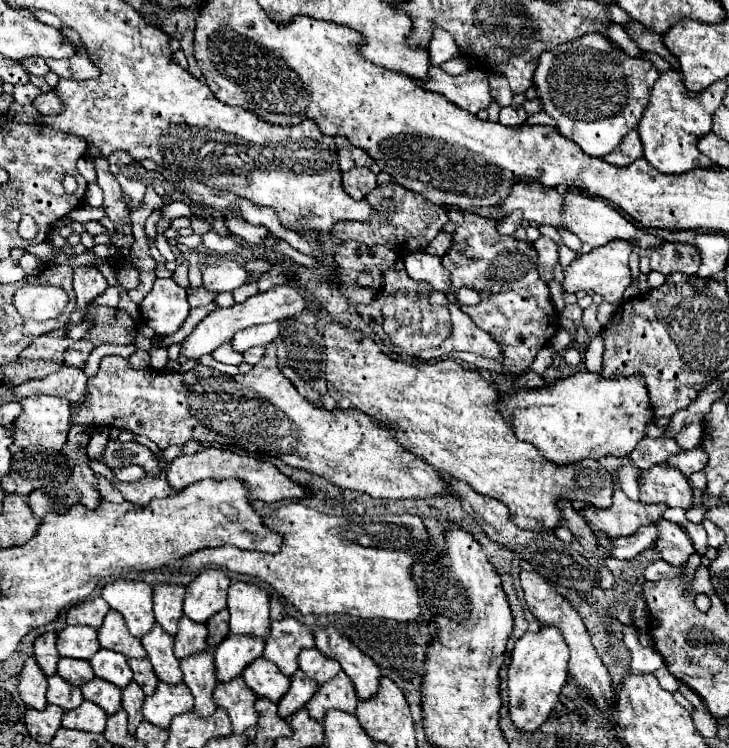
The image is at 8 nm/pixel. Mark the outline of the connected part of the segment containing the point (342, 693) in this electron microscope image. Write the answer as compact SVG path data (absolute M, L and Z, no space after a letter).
M340 672L338 676L334 676L326 684L322 684L304 708L308 710L310 718L320 722L322 716L330 708L336 708L342 712L354 712L356 704L358 704L356 690L352 688L352 682L348 680L348 676L344 676L344 672Z

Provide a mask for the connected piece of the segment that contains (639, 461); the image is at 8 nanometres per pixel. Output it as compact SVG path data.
M644 438L630 454L630 460L638 470L648 470L654 464L666 462L672 454L678 454L680 450L682 448L674 442L674 438Z

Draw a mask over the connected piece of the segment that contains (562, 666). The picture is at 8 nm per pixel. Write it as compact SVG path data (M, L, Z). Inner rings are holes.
M542 626L540 632L526 632L516 640L510 662L508 662L508 714L516 730L536 732L552 712L558 702L560 690L566 684L566 666L568 666L568 646L556 626Z

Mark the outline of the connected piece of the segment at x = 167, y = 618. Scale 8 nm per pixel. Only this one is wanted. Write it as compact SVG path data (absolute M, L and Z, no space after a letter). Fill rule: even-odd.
M156 584L154 586L154 620L168 634L176 634L178 620L182 618L184 586L176 584Z

